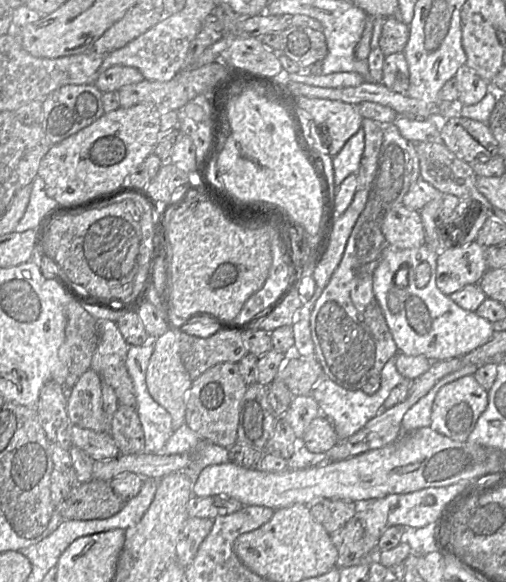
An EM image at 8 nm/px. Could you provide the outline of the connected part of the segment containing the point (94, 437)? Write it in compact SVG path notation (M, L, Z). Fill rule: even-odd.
M71 425L70 436L72 446L83 450L94 461L114 458L121 454L109 432L95 432Z

